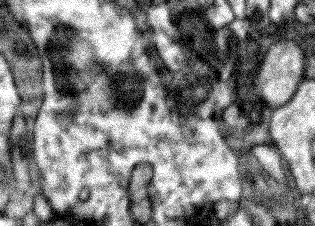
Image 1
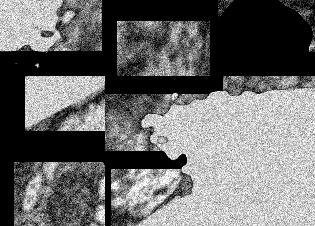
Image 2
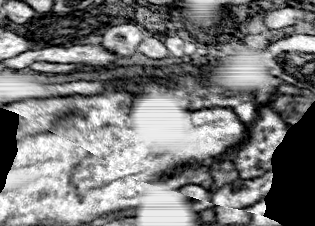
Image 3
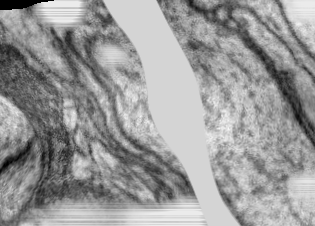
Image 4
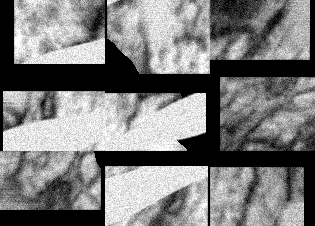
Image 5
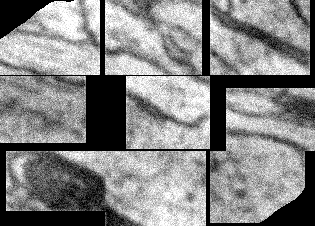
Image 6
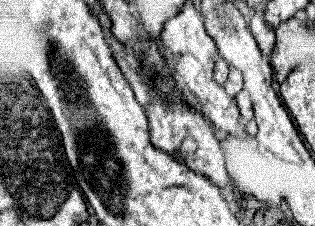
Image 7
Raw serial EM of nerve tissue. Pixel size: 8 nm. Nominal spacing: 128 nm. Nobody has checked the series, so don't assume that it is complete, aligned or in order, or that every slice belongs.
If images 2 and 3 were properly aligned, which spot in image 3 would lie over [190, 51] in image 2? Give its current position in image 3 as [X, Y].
[154, 85]

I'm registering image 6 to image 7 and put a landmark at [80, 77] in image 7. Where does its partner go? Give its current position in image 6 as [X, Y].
[53, 120]

